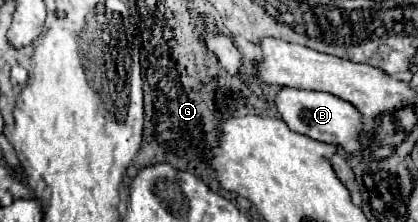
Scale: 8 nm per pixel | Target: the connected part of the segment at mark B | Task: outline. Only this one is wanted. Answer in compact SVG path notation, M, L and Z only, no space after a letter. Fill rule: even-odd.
M281 88L275 96L275 106L277 112L281 114L283 122L299 134L311 136L315 140L321 142L329 142L329 144L337 144L341 146L345 152L359 156L363 152L361 144L359 144L359 124L361 124L361 114L357 112L357 108L333 94L327 92L311 92L311 90L297 90L297 88Z

